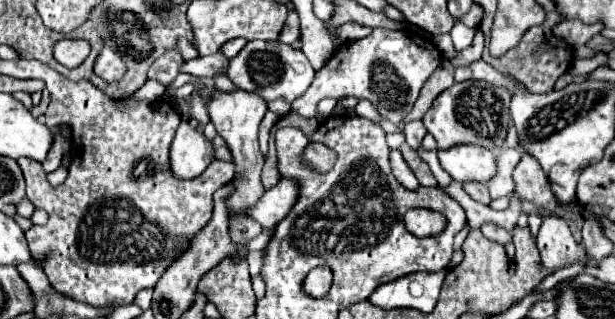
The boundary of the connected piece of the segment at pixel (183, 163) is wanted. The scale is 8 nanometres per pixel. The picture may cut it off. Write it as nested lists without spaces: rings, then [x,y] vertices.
[[[182,121],[170,147],[170,171],[176,179],[194,179],[214,161],[212,143]]]

